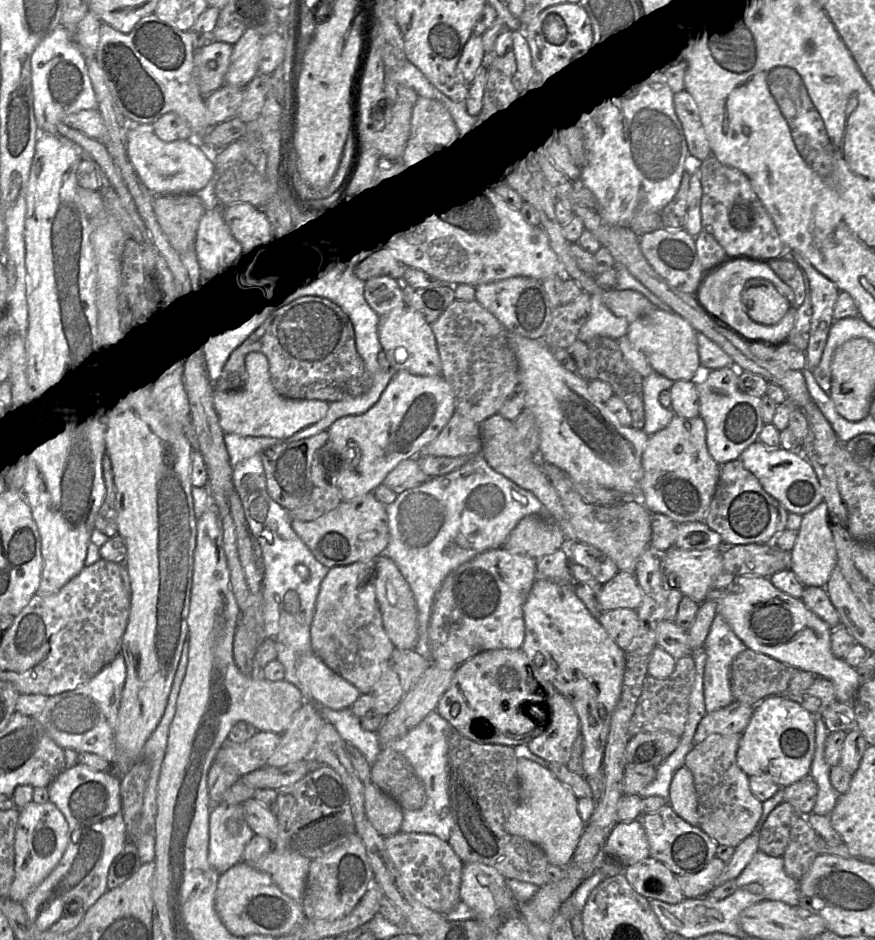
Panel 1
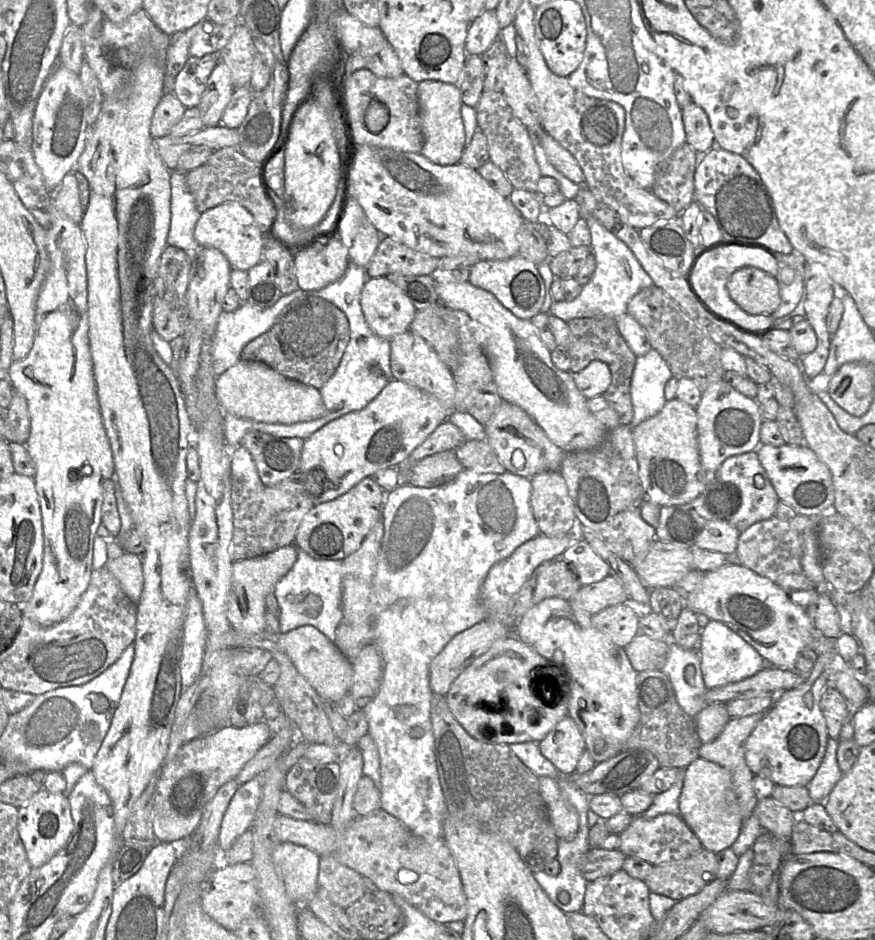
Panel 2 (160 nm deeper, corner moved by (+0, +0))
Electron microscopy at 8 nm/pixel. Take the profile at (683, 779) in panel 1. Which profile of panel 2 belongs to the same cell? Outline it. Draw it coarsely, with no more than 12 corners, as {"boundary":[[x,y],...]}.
{"boundary":[[686,767],[682,819],[714,853],[743,825],[730,773]]}

